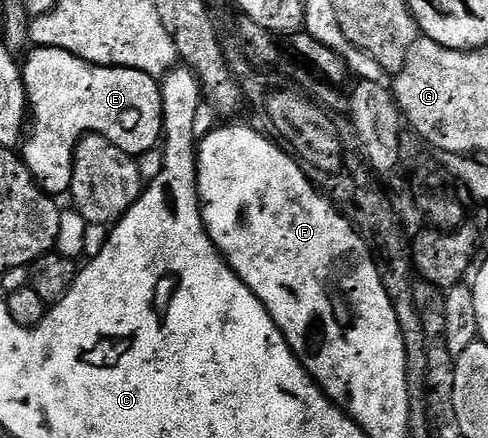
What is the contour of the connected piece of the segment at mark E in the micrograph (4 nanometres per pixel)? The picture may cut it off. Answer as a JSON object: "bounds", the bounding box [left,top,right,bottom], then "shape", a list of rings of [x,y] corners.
{"bounds":[19,46,163,197],"shape":[[[34,46],[32,50],[21,67],[31,122],[19,154],[47,195],[61,197],[68,192],[73,153],[86,135],[107,137],[134,157],[146,155],[162,142],[163,97],[154,76],[130,67],[101,67],[54,47]]]}

